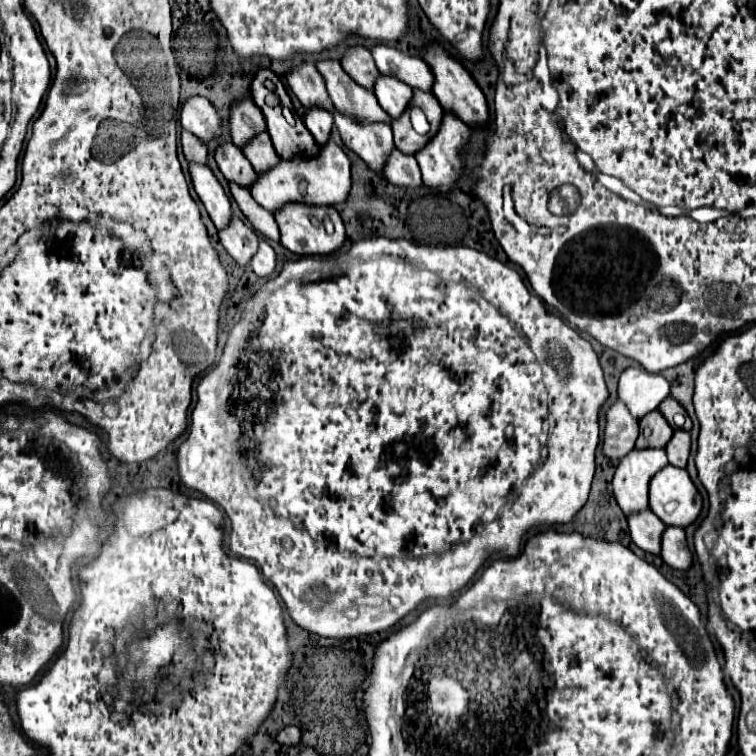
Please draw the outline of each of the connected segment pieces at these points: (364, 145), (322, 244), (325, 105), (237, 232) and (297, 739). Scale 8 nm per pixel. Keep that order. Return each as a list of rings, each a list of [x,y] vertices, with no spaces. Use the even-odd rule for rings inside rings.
[[[335,113],[335,127],[339,129],[343,143],[355,151],[369,165],[369,169],[385,177],[383,167],[393,151],[391,127],[385,123],[361,125],[341,113]]]
[[[291,203],[289,207],[277,211],[275,219],[281,229],[281,245],[285,245],[289,251],[295,251],[295,255],[331,255],[345,243],[345,225],[334,207],[305,207],[303,203],[301,205]],[[325,215],[328,215],[335,225],[335,231],[331,235],[325,231],[323,225]]]
[[[311,63],[301,65],[291,75],[287,75],[287,83],[305,109],[321,107],[329,113],[335,113],[333,103],[329,99],[329,93],[325,89],[325,79],[317,71],[315,65],[311,65]]]
[[[233,217],[233,223],[229,223],[229,227],[219,233],[219,241],[241,267],[247,267],[251,263],[259,247],[257,233],[249,229],[239,217]]]
[[[285,727],[283,731],[279,731],[279,735],[277,735],[277,741],[281,743],[281,745],[289,745],[289,747],[295,747],[295,745],[299,745],[301,743],[301,731],[299,731],[299,727]]]

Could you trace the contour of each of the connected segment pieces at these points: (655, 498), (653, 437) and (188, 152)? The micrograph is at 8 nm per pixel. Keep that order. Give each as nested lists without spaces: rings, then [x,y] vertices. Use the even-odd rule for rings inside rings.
[[[667,465],[651,481],[651,511],[667,525],[689,527],[703,509],[703,499],[687,471]]]
[[[653,411],[649,415],[645,415],[641,421],[639,421],[641,429],[649,427],[651,429],[651,435],[649,435],[649,441],[647,441],[647,447],[665,447],[669,443],[669,439],[673,437],[673,427],[669,427],[669,423],[665,423],[665,417],[659,415],[659,411]]]
[[[189,131],[181,133],[181,145],[183,145],[183,155],[187,161],[193,163],[203,163],[207,165],[207,145],[201,143],[195,135],[189,135]]]

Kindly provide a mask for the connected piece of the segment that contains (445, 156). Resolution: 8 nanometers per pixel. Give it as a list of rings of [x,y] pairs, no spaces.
[[[445,113],[443,117],[443,123],[441,123],[441,129],[439,133],[425,145],[425,149],[421,149],[415,159],[421,167],[421,173],[423,173],[423,183],[433,189],[433,191],[443,191],[443,193],[449,193],[449,189],[453,185],[457,185],[459,177],[463,175],[463,161],[461,161],[461,153],[465,149],[465,145],[469,143],[471,139],[471,131],[465,123],[461,123],[455,115],[451,113]]]

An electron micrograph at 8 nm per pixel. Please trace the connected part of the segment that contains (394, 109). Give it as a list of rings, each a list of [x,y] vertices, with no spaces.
[[[383,75],[383,79],[377,79],[375,95],[377,95],[377,101],[381,103],[381,107],[391,115],[391,119],[397,119],[411,105],[413,89],[405,87],[405,83],[401,83],[397,79],[387,79]]]

